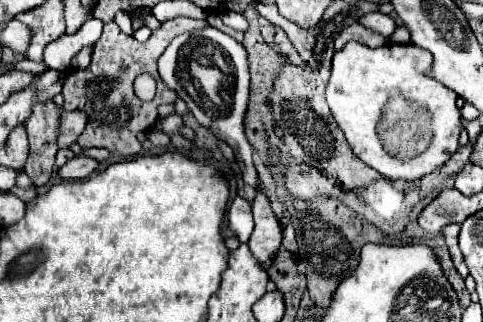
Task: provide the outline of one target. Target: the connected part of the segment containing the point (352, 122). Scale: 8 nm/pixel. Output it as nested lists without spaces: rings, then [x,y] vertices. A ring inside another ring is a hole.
[[[351,41],[333,55],[331,79],[327,85],[329,109],[345,133],[353,153],[389,180],[409,182],[421,179],[423,175],[433,173],[443,163],[447,163],[447,159],[459,147],[461,113],[457,107],[457,95],[427,75],[431,71],[431,61],[433,55],[429,51],[419,49],[411,43],[391,43],[369,49],[361,43]],[[391,91],[399,91],[405,99],[419,99],[419,103],[431,111],[431,147],[427,147],[423,155],[415,155],[415,159],[395,159],[395,155],[387,155],[379,143],[379,135],[375,135],[375,123],[379,123],[379,115],[383,115],[383,103],[387,103],[387,95],[391,95]]]

